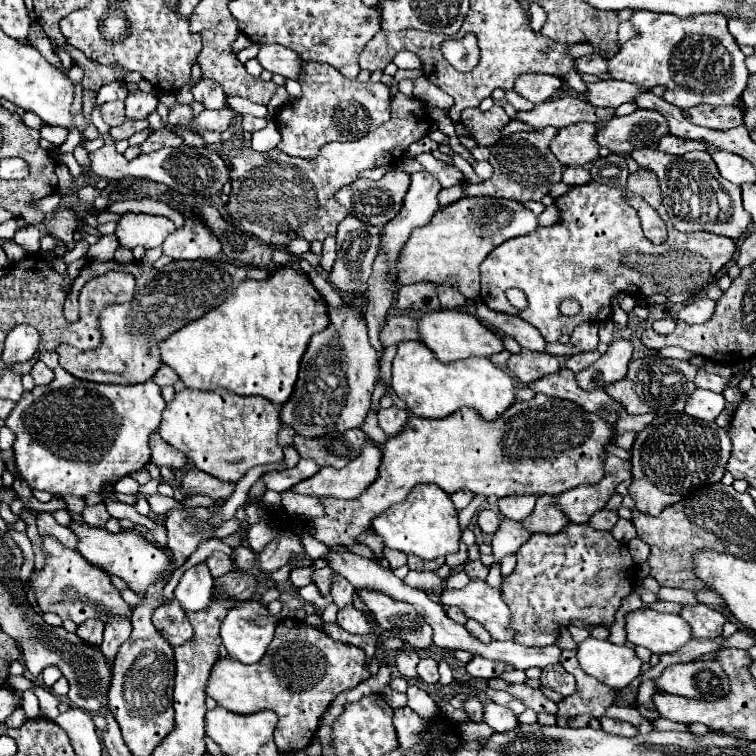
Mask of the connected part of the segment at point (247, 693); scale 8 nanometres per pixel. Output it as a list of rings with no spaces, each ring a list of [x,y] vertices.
[[[280,620],[264,658],[252,666],[244,666],[234,658],[220,658],[212,668],[206,694],[212,696],[218,706],[236,714],[254,714],[260,710],[276,712],[278,728],[274,742],[278,750],[298,752],[312,744],[320,718],[330,702],[346,688],[370,678],[370,672],[364,668],[364,658],[362,648],[336,642],[304,620]]]

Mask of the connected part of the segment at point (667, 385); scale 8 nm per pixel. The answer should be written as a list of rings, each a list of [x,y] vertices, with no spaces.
[[[652,354],[646,358],[636,358],[628,366],[628,376],[620,382],[614,382],[606,386],[606,394],[618,400],[628,414],[662,414],[662,412],[682,412],[686,406],[686,400],[696,390],[696,384],[692,382],[700,368],[689,362],[662,358],[660,354]]]

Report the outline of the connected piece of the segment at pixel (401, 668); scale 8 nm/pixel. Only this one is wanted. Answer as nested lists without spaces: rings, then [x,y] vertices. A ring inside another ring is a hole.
[[[400,652],[394,656],[394,664],[396,664],[396,670],[404,676],[404,678],[416,678],[416,664],[418,664],[420,656],[416,652]]]

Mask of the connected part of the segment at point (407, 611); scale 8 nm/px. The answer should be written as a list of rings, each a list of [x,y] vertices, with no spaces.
[[[360,590],[358,594],[374,614],[376,622],[390,632],[390,636],[400,638],[404,644],[410,644],[416,650],[432,650],[432,628],[410,604],[396,602],[390,596],[374,590]]]

